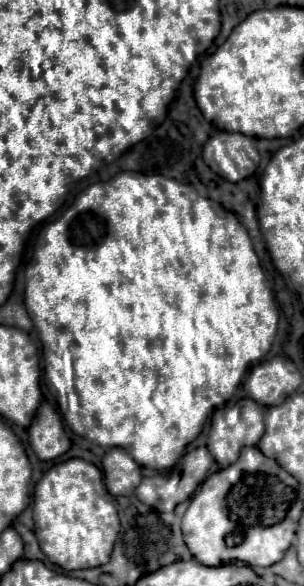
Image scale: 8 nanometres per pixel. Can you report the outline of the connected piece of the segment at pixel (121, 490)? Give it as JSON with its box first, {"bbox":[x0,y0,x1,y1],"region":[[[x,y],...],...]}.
{"bbox":[102,447,142,497],"region":[[[114,447],[104,455],[102,467],[106,487],[114,497],[132,495],[142,481],[140,465],[120,447]]]}

